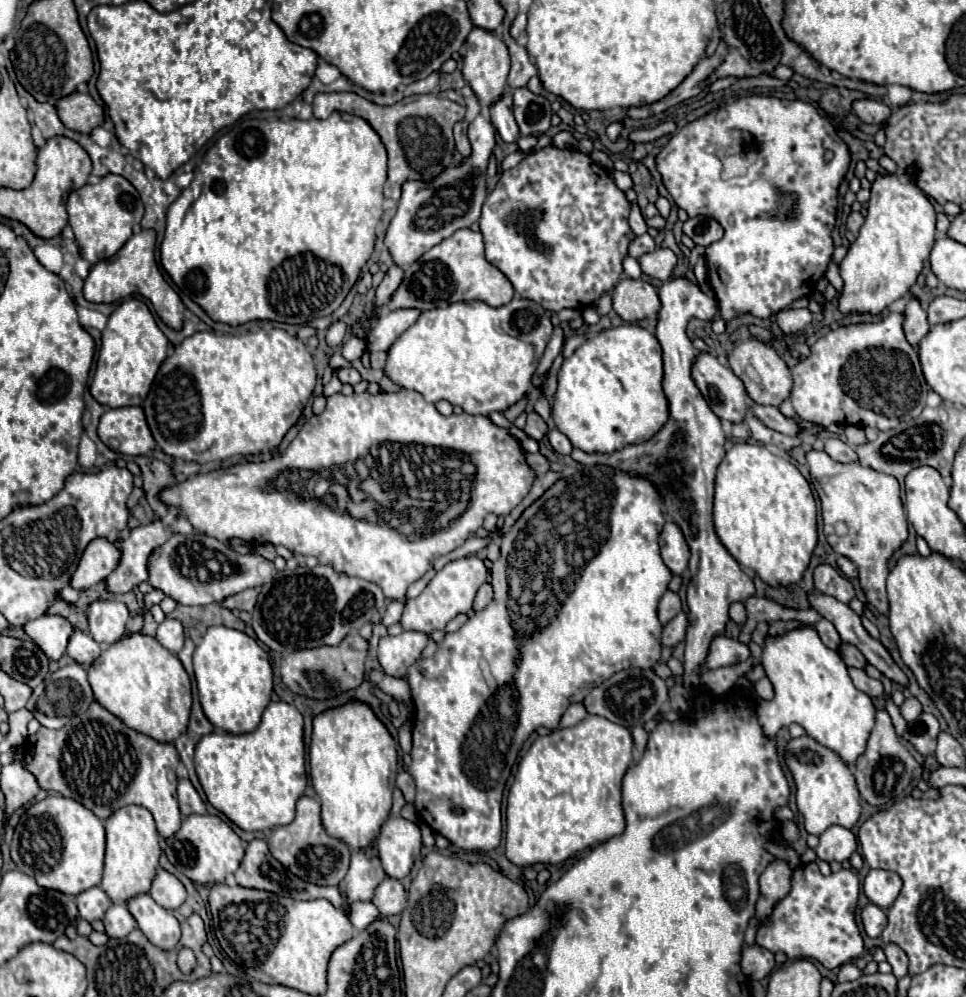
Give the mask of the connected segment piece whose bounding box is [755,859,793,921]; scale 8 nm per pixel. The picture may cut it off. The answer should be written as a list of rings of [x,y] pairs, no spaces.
[[[773,859],[773,863],[769,863],[769,867],[761,873],[759,877],[759,899],[757,899],[757,919],[763,921],[773,905],[783,899],[789,889],[791,889],[791,867],[787,861],[783,859]]]

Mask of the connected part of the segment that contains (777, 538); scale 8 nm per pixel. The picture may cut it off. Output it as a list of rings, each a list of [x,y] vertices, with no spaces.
[[[735,443],[725,451],[715,479],[713,523],[719,541],[733,555],[733,559],[741,567],[753,569],[771,587],[797,583],[817,545],[817,507],[809,483],[785,457],[779,457],[765,445],[757,443]]]

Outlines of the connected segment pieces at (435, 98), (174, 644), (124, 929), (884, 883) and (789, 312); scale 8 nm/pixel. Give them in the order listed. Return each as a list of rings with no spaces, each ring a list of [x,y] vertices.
[[[317,93],[313,99],[313,115],[327,119],[333,111],[345,111],[363,117],[377,131],[389,153],[389,175],[385,183],[385,197],[399,199],[401,185],[407,179],[429,183],[451,165],[451,151],[455,149],[453,125],[465,117],[465,103],[441,95],[413,95],[395,105],[377,105],[359,97],[357,93]]]
[[[165,617],[165,619],[159,623],[159,627],[157,627],[157,639],[159,639],[159,643],[161,643],[165,649],[169,649],[171,653],[179,653],[181,647],[183,647],[183,641],[185,641],[181,621]]]
[[[113,903],[105,913],[103,923],[105,923],[105,933],[117,939],[123,939],[125,935],[129,935],[137,925],[133,915],[129,915],[129,909],[125,903]]]
[[[871,869],[863,881],[863,893],[873,905],[887,909],[897,899],[901,885],[903,883],[897,873],[883,871],[883,869]]]
[[[785,309],[777,313],[777,325],[783,329],[783,333],[799,333],[811,323],[811,311],[809,309]]]

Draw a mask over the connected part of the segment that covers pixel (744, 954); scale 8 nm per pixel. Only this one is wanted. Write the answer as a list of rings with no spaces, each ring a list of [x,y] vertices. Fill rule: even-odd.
[[[757,943],[745,945],[741,951],[741,969],[749,979],[763,979],[775,967],[775,957],[771,951],[759,947]]]

